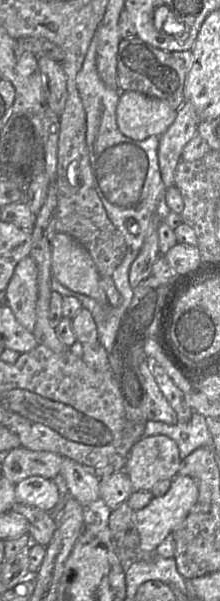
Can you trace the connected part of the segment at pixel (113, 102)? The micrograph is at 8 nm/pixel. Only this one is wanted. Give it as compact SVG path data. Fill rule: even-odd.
M96 33L92 38L88 50L86 52L85 58L83 60L82 67L76 76L76 86L81 98L83 108L86 116L86 145L89 153L89 163L91 168L91 174L93 179L94 188L106 210L107 216L113 225L122 233L126 243L126 253L122 262L114 270L111 278L115 284L121 296L121 304L117 307L108 304L100 304L95 299L76 293L62 284L60 284L55 278L51 278L50 289L51 291L58 292L63 297L73 296L77 298L81 304L82 308L87 309L96 324L98 341L105 348L107 352L110 352L115 340L116 334L119 329L119 324L125 313L127 307L131 303L133 298L133 289L129 282L129 269L131 264L137 257L144 239L148 234L148 229L151 222L155 216L159 216L160 220L164 220L169 212L169 209L165 203L165 186L161 179L161 174L158 164L158 145L159 136L151 136L142 141L135 141L125 135L123 135L117 126L116 122L116 108L119 101L119 90L113 90L106 86L104 82L100 79L96 67L96 53L97 53L97 38Z

